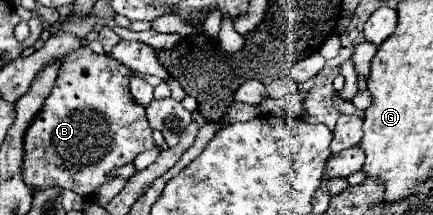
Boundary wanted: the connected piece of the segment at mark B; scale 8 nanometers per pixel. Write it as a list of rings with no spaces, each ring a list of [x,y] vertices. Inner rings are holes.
[[[80,46],[78,50],[64,56],[52,94],[46,98],[42,112],[30,124],[24,138],[24,182],[34,190],[60,186],[74,190],[80,196],[92,196],[100,184],[112,180],[110,172],[116,166],[130,164],[140,152],[158,148],[152,138],[152,128],[144,116],[144,106],[138,104],[130,94],[132,76],[134,72],[130,68],[116,62],[108,54],[94,54],[88,46]]]

